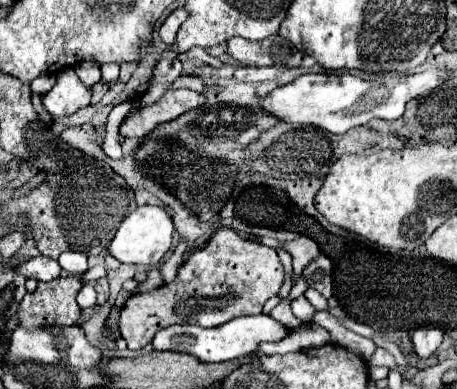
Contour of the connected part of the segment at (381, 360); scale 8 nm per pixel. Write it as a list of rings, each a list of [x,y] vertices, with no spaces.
[[[377,348],[377,350],[375,350],[375,354],[373,354],[373,358],[369,360],[369,364],[371,364],[371,366],[387,366],[389,370],[393,370],[393,366],[397,366],[397,364],[395,364],[395,358],[393,358],[387,350],[383,350],[383,348]]]

